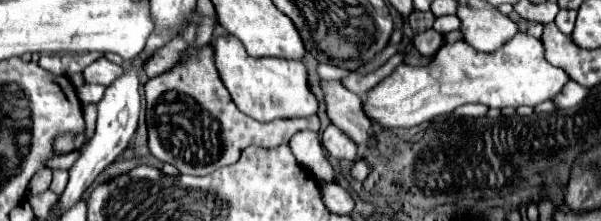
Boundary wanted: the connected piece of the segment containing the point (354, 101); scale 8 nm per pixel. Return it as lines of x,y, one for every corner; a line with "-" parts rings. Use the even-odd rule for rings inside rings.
320,81
326,101
326,115
332,125
344,131
356,145
370,147
372,139
368,135
372,123
362,117
362,101
356,93
342,87
340,81

